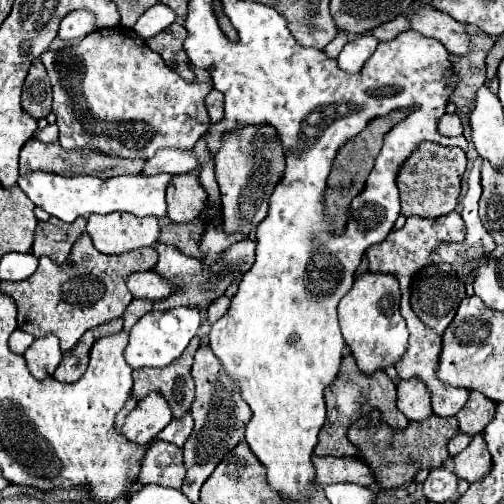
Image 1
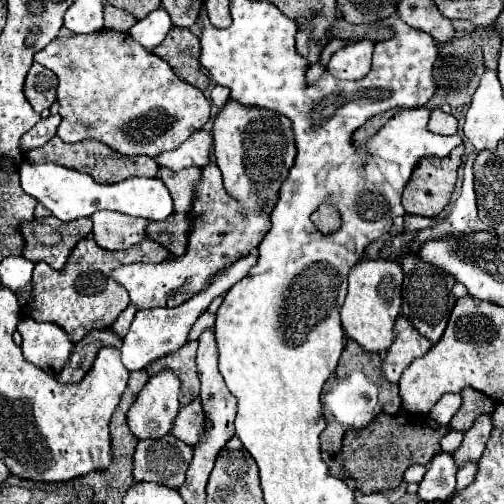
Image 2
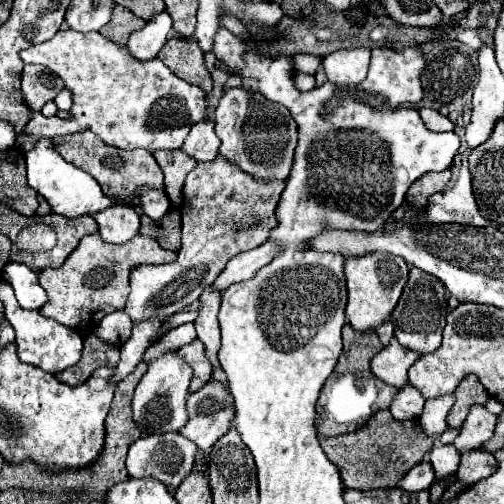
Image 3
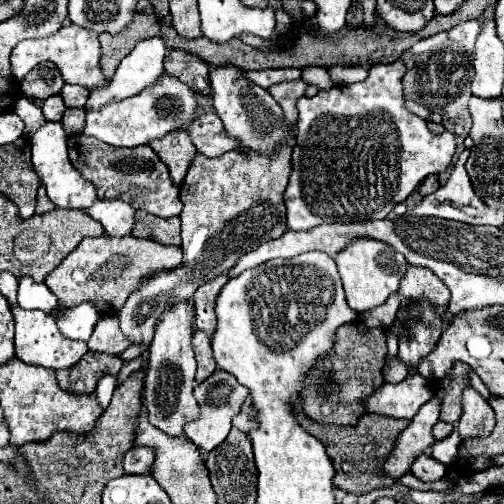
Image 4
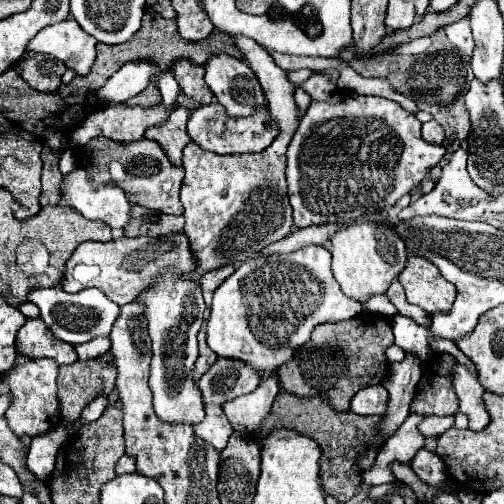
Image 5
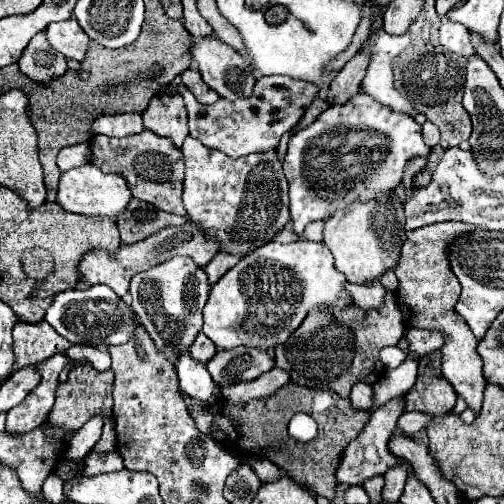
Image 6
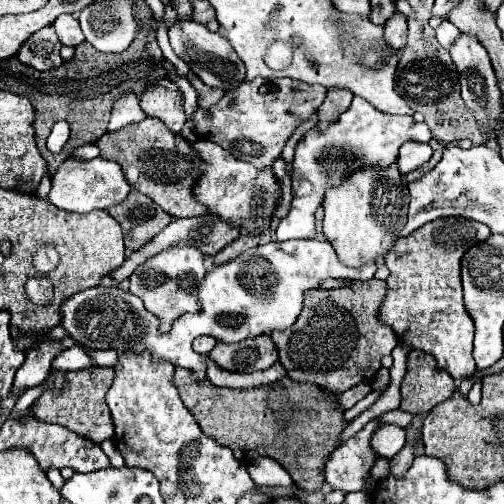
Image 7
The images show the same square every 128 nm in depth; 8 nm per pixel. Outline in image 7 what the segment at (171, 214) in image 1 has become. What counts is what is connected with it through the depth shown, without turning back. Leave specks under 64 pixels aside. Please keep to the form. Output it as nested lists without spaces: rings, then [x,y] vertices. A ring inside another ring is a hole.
[[[158,80],[156,84],[148,86],[148,90],[144,90],[144,96],[140,98],[140,106],[146,116],[164,120],[164,124],[172,132],[180,134],[186,122],[184,96],[172,80]]]

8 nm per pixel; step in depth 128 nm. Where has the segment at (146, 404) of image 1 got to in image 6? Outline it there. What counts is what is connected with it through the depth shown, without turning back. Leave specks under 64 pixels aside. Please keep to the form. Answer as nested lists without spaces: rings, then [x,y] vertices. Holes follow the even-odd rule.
[[[190,258],[166,260],[132,278],[132,310],[152,336],[156,350],[160,350],[168,362],[176,364],[176,360],[194,344],[196,334],[202,330],[202,308],[208,300],[208,292],[210,284],[206,272]]]

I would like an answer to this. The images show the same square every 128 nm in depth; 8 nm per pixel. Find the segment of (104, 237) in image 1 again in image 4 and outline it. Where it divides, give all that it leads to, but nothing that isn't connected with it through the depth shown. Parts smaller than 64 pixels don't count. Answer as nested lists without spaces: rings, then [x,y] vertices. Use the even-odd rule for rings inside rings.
[[[98,200],[86,212],[104,226],[106,236],[122,238],[122,236],[128,236],[132,232],[136,210],[122,200]]]

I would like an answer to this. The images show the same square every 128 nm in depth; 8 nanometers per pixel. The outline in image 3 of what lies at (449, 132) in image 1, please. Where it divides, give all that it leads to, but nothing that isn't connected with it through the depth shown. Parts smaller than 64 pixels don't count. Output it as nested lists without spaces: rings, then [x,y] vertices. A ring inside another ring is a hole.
[[[422,108],[420,116],[424,120],[424,124],[432,130],[432,132],[446,132],[446,130],[454,130],[454,124],[442,116],[438,110],[430,110],[430,108]]]

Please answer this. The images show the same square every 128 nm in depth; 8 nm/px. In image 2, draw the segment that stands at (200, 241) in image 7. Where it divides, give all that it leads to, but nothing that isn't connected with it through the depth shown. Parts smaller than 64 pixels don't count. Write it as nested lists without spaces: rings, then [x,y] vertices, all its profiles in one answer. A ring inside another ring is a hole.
[[[84,238],[72,250],[64,270],[54,270],[46,262],[38,262],[34,266],[32,300],[22,306],[22,316],[32,316],[32,320],[36,322],[52,322],[60,326],[68,334],[68,338],[76,344],[92,330],[110,328],[118,318],[118,314],[130,304],[130,300],[126,300],[126,288],[110,278],[112,262],[158,264],[166,258],[168,250],[150,238],[142,240],[142,244],[136,244],[120,252],[108,252],[100,248],[92,238]]]

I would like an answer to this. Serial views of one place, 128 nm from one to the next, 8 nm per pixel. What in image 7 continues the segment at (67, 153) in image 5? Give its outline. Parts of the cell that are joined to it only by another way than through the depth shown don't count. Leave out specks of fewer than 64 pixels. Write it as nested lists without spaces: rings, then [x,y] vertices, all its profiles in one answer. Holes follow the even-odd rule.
[[[84,144],[72,152],[72,158],[78,158],[78,160],[92,160],[96,156],[98,156],[98,148],[92,144]]]

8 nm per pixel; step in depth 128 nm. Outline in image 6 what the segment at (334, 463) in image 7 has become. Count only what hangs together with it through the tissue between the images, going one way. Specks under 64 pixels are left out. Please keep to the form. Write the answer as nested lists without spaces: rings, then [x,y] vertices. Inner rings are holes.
[[[404,396],[400,398],[392,398],[388,400],[384,406],[376,408],[370,416],[370,422],[366,424],[366,428],[360,432],[360,436],[356,440],[352,440],[348,444],[348,448],[344,450],[344,456],[342,456],[342,462],[340,462],[340,468],[336,472],[336,478],[340,484],[348,484],[348,486],[356,486],[356,484],[362,484],[364,480],[376,476],[376,474],[386,474],[390,468],[402,464],[404,460],[394,456],[390,450],[388,450],[388,440],[390,436],[396,432],[396,422],[398,418],[404,414]]]

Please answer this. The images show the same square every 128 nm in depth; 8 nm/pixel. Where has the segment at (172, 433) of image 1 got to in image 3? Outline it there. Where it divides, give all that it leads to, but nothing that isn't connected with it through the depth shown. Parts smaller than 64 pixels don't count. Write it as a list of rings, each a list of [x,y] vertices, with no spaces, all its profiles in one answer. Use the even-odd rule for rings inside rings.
[[[210,380],[204,388],[190,394],[186,408],[188,422],[178,432],[192,440],[202,452],[210,452],[214,442],[228,432],[230,420],[234,418],[226,384]]]

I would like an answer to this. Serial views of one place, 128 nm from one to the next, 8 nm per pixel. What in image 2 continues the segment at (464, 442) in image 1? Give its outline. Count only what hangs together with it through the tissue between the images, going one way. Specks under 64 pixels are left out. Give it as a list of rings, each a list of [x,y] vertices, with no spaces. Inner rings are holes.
[[[450,430],[450,432],[440,440],[442,450],[444,450],[444,452],[448,452],[448,454],[456,452],[456,450],[458,450],[458,446],[462,444],[462,438],[464,438],[464,434],[462,434],[462,432],[458,432],[458,430]]]

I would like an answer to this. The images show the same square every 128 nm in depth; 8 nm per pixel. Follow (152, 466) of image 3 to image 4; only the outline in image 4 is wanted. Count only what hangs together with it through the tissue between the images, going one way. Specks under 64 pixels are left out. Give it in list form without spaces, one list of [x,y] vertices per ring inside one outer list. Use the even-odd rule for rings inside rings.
[[[134,446],[124,454],[124,470],[126,474],[150,474],[154,464],[154,448],[148,446]]]

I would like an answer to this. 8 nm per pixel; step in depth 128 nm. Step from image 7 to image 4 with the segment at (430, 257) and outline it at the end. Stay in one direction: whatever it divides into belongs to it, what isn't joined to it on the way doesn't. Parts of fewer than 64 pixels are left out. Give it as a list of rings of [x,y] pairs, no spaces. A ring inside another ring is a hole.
[[[410,266],[404,274],[404,280],[400,282],[400,292],[410,300],[424,296],[434,306],[448,306],[450,302],[450,292],[446,290],[444,282],[432,270],[426,268]],[[466,388],[462,406],[464,406],[464,414],[458,422],[458,434],[462,440],[476,438],[476,436],[484,438],[494,430],[496,424],[494,410],[474,388]]]

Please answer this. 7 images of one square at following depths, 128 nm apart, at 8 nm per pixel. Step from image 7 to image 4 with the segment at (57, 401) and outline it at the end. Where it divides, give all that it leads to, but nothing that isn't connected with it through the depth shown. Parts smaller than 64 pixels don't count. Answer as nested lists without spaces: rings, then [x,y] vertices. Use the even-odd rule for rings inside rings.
[[[86,352],[86,356],[66,370],[56,370],[56,378],[60,388],[74,392],[74,394],[90,394],[96,390],[96,382],[104,374],[118,374],[122,368],[120,356],[100,354],[100,352]]]

